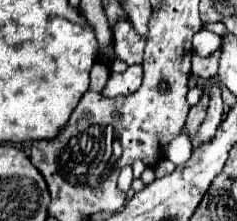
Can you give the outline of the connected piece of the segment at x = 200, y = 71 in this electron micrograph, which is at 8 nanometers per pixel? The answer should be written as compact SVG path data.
M219 48L208 58L202 58L197 54L193 54L191 58L192 73L198 74L202 78L210 78L217 74L220 52Z

